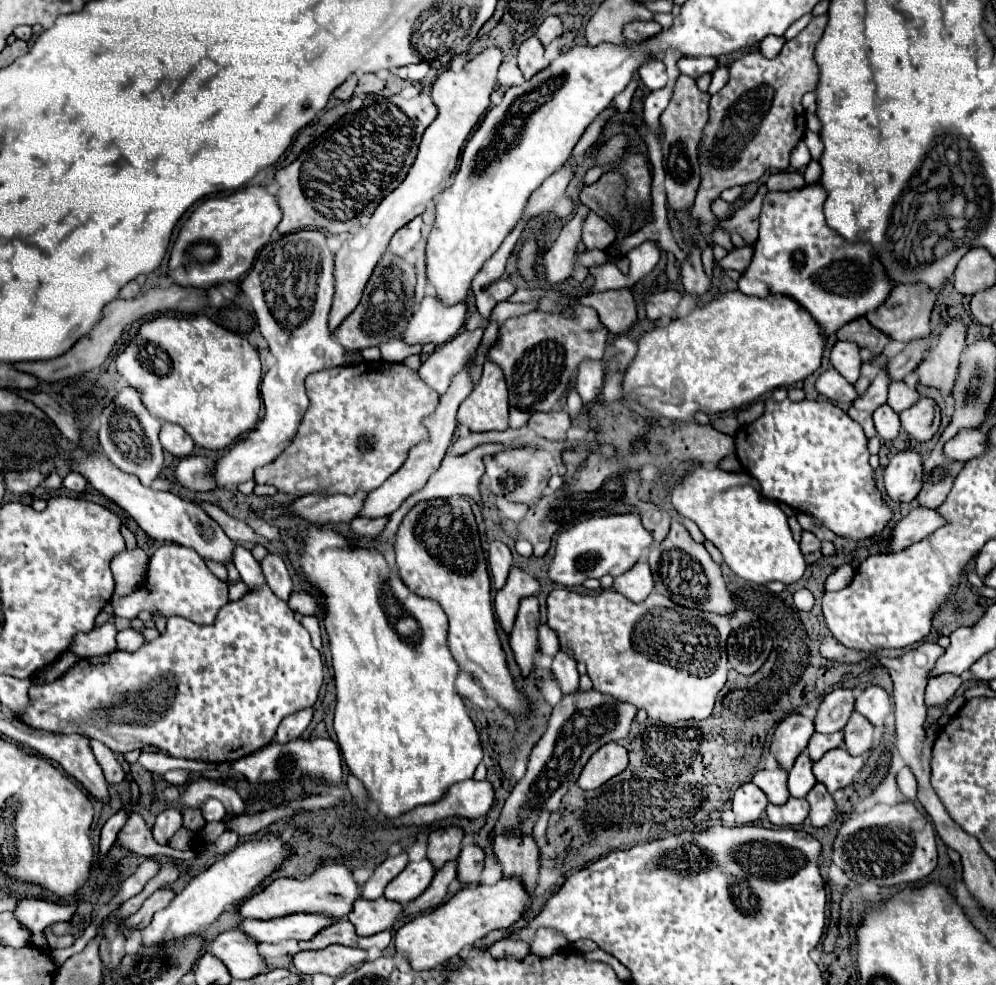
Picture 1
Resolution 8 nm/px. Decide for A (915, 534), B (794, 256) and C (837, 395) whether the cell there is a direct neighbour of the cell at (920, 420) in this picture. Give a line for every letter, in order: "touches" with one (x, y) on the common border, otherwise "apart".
A: apart
B: apart
C: apart

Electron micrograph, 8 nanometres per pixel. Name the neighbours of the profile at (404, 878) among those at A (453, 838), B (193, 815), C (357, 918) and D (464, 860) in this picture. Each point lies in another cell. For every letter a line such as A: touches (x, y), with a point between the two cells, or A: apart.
A: touches (431, 862)
B: apart
C: touches (393, 900)
D: apart

